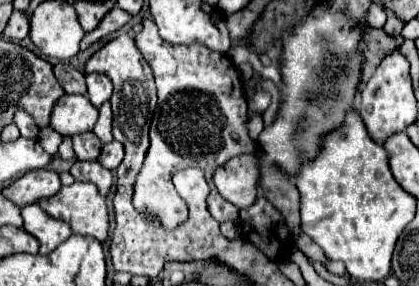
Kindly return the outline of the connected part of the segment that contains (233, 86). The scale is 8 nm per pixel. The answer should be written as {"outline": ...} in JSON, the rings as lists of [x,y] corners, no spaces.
{"outline":[[[151,19],[143,21],[143,31],[135,35],[135,45],[141,51],[143,59],[151,65],[159,103],[155,109],[155,117],[151,121],[149,139],[151,145],[143,159],[143,167],[137,173],[135,187],[133,187],[133,207],[147,219],[159,223],[163,229],[173,229],[188,217],[188,208],[185,201],[177,194],[172,183],[172,177],[187,165],[199,165],[205,169],[207,179],[213,181],[215,169],[225,165],[231,157],[247,151],[255,151],[255,141],[249,137],[247,131],[247,101],[243,95],[243,83],[239,79],[237,69],[233,71],[231,59],[225,53],[215,53],[203,49],[203,45],[171,45],[163,41],[155,29]]]}

